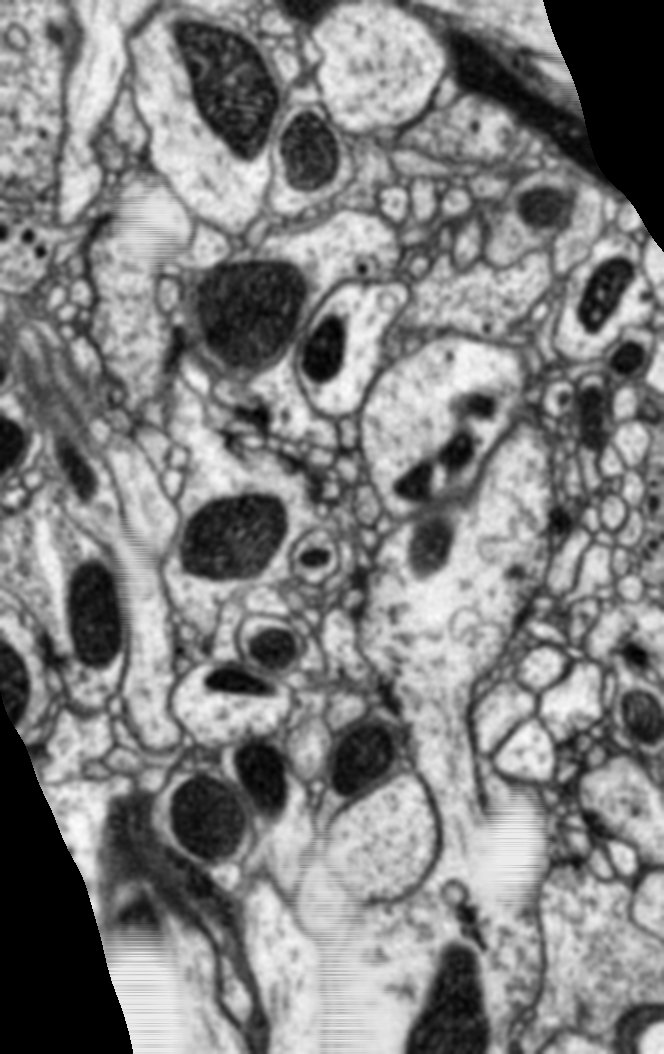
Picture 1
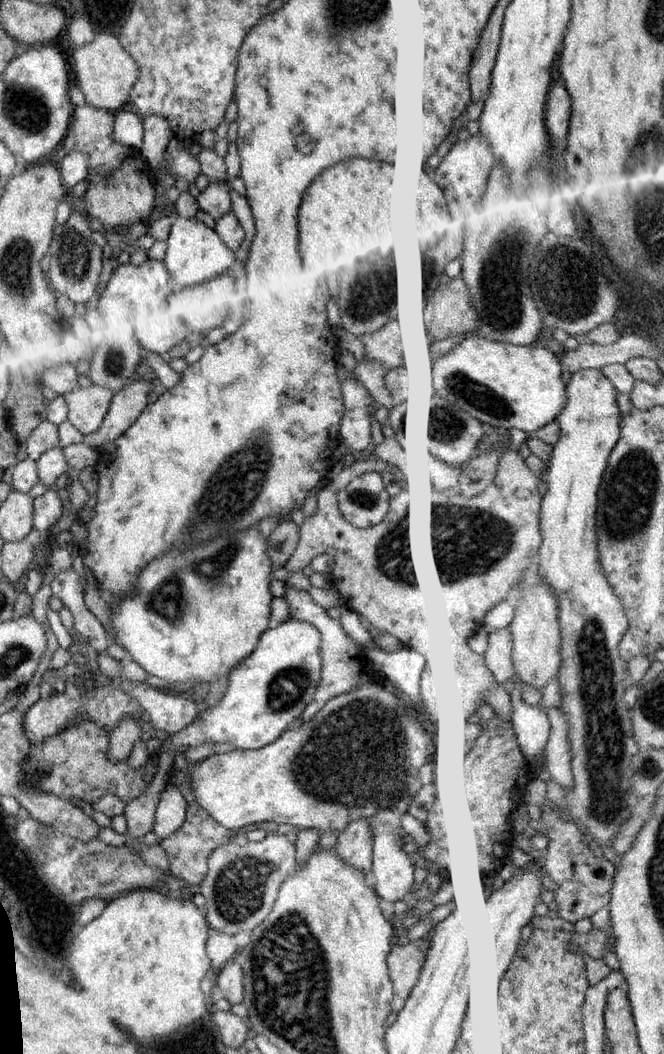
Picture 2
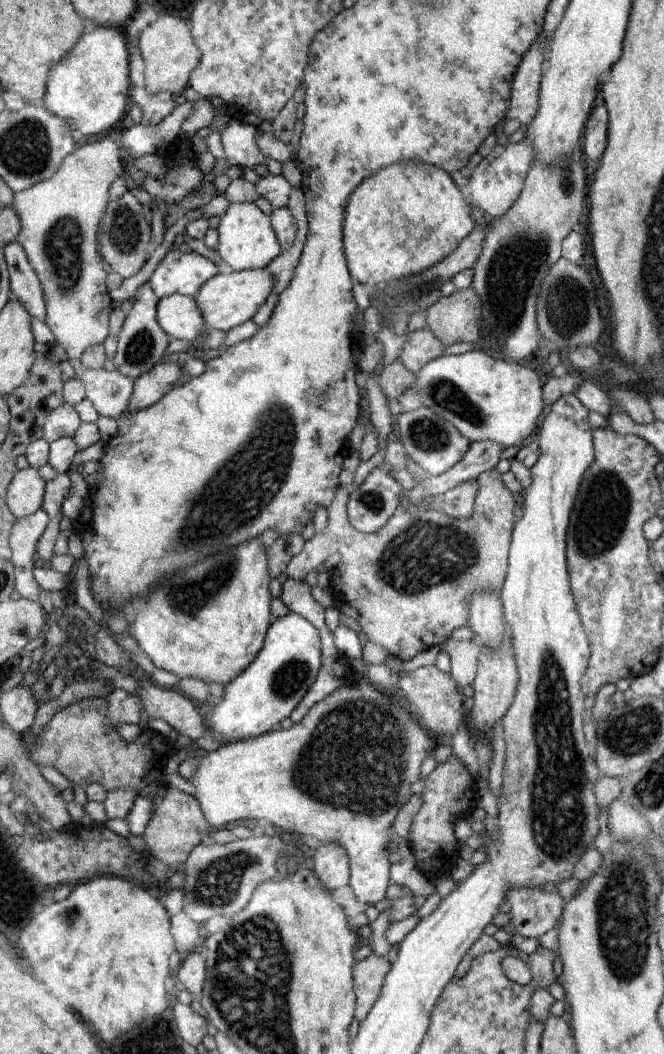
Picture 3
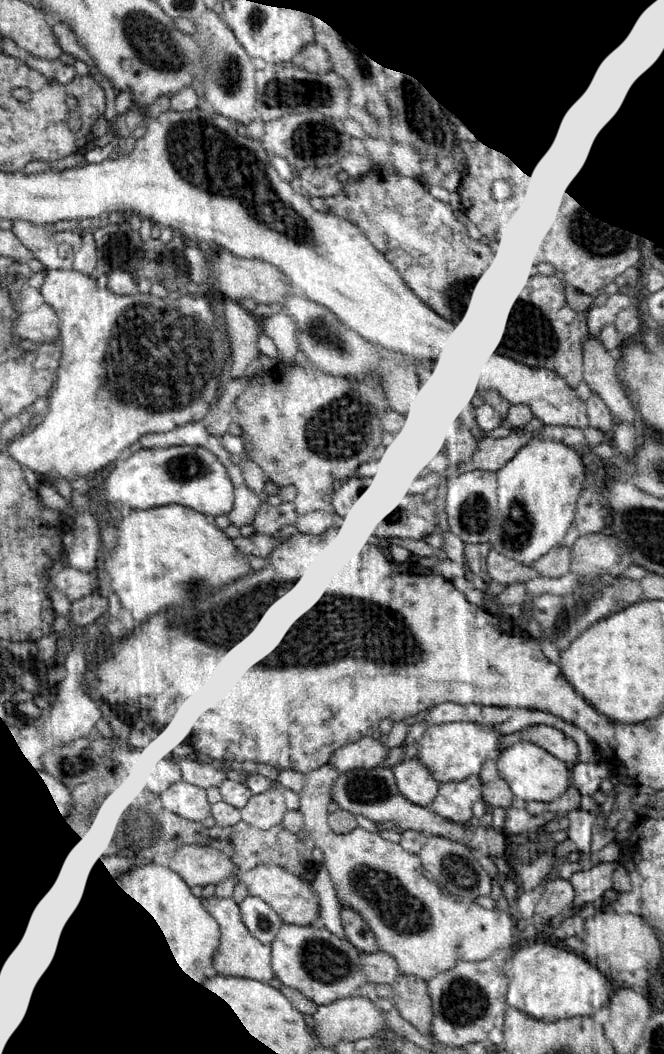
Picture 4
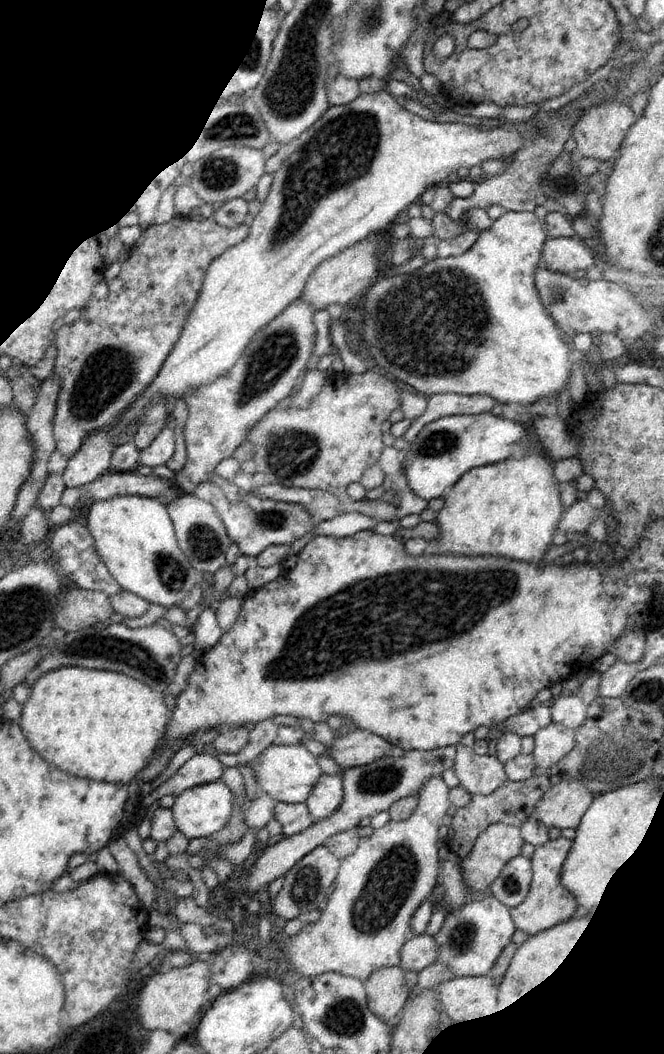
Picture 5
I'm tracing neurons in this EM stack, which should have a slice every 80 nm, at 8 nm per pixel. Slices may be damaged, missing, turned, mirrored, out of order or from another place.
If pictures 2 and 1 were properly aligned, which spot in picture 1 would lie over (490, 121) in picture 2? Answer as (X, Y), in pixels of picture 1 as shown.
(303, 963)

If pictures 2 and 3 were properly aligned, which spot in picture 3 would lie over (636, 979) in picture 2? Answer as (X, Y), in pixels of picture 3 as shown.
(577, 1005)

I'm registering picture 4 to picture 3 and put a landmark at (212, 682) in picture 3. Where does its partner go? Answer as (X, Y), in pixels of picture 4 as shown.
(131, 531)

